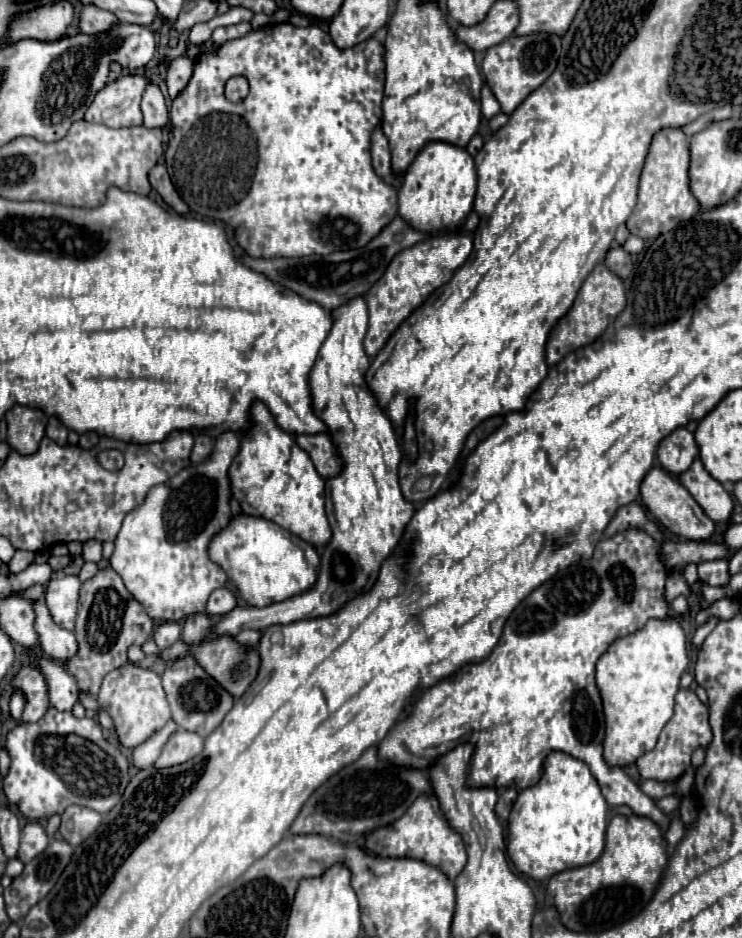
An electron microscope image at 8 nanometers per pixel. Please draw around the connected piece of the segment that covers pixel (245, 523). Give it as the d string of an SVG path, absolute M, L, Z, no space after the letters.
M239 514L209 542L209 558L221 566L237 586L241 598L251 606L269 606L309 590L317 580L319 556L313 546L265 518Z

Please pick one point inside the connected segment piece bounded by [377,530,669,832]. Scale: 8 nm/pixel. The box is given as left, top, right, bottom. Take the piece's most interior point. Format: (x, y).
(536, 693)

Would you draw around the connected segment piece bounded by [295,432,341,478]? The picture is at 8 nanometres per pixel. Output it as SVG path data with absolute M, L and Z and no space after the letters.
M325 432L299 434L299 436L295 436L295 442L297 442L297 446L301 446L301 450L305 450L309 454L317 472L323 478L331 478L341 470L341 458L337 456L335 446Z

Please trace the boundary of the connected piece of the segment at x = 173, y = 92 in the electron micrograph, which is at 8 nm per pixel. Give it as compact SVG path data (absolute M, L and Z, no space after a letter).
M179 56L171 62L167 70L167 88L171 98L175 98L187 86L191 74L193 74L193 60L189 60L187 56Z

